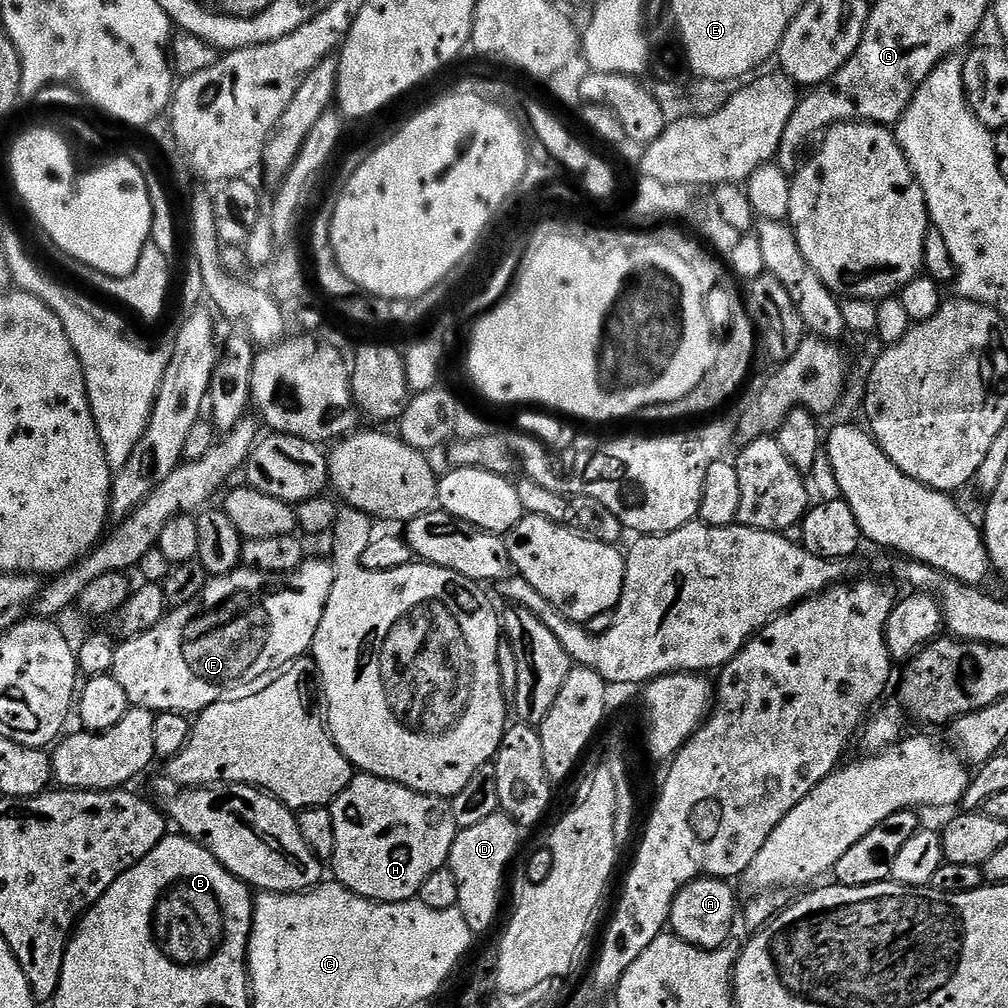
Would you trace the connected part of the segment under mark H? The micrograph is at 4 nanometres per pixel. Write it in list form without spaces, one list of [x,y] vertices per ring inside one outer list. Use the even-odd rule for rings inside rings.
[[[367,774],[353,775],[346,790],[332,801],[330,811],[334,818],[334,854],[330,868],[336,871],[335,879],[356,895],[378,900],[381,904],[400,904],[403,900],[417,899],[422,882],[426,882],[434,870],[447,865],[458,831],[451,803],[445,797],[427,796]]]

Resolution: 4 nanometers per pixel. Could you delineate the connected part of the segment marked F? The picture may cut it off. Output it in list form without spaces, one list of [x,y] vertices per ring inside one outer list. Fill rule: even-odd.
[[[305,559],[300,567],[286,574],[257,572],[255,568],[241,566],[230,574],[209,579],[200,596],[194,598],[193,601],[186,602],[185,605],[173,607],[168,615],[164,617],[164,620],[158,622],[158,626],[154,626],[154,630],[146,630],[146,634],[138,634],[137,636],[121,639],[116,646],[114,666],[110,674],[116,679],[118,686],[122,686],[122,690],[126,690],[126,698],[129,705],[134,708],[145,708],[157,714],[162,712],[198,714],[202,710],[214,706],[214,702],[225,699],[229,694],[235,693],[237,690],[247,689],[249,686],[255,685],[257,682],[263,681],[265,678],[271,677],[273,674],[287,668],[293,660],[299,660],[300,657],[309,655],[314,638],[318,634],[318,626],[322,622],[322,614],[326,610],[326,602],[330,598],[330,590],[336,581],[336,571],[333,565],[327,559],[324,560]]]

